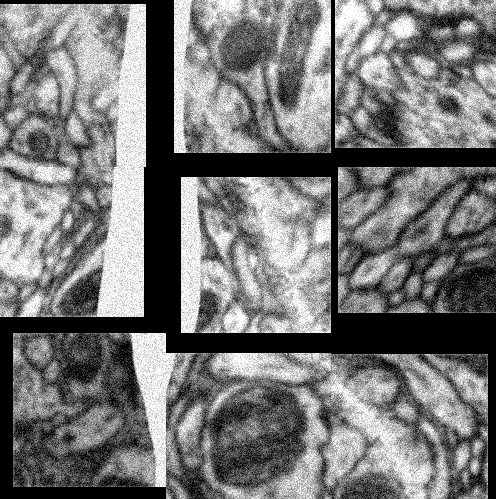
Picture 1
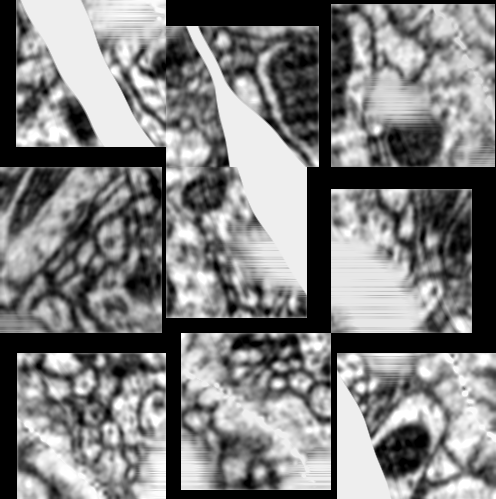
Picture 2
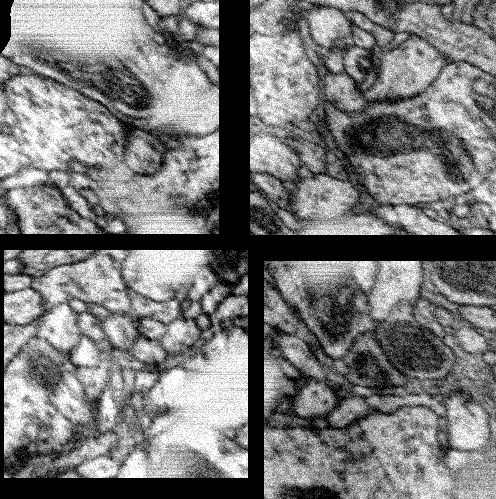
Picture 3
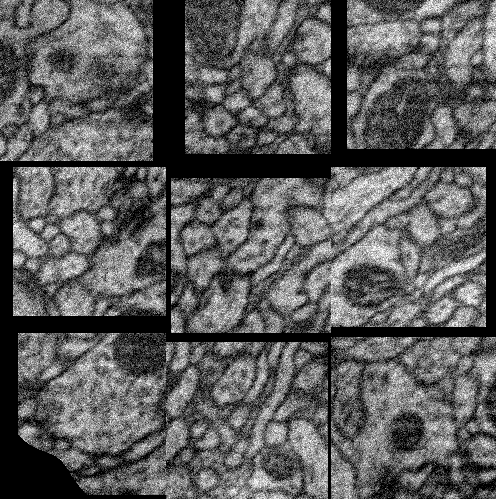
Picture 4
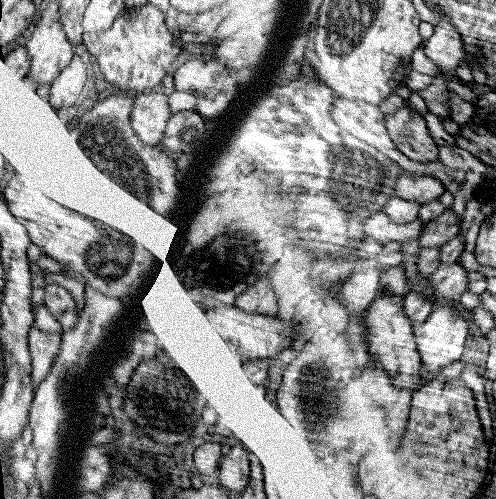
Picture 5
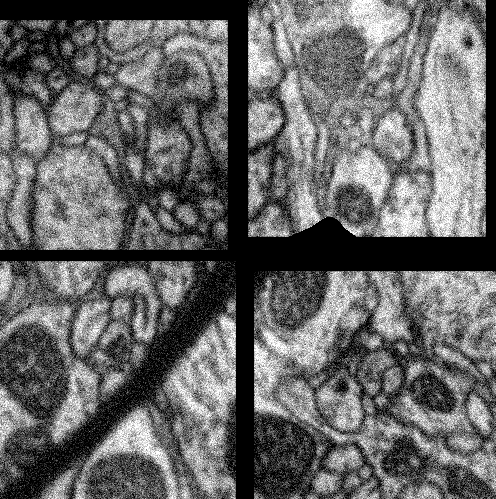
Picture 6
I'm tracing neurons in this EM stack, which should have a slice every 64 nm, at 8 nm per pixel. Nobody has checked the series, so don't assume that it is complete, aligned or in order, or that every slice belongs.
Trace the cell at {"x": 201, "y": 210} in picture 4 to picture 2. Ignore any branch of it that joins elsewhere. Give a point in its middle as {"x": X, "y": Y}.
{"x": 83, "y": 385}

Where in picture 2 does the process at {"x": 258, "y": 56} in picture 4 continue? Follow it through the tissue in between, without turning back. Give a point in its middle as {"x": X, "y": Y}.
{"x": 480, "y": 13}

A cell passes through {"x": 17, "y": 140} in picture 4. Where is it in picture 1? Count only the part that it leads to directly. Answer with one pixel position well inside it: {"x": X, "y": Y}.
{"x": 425, "y": 66}

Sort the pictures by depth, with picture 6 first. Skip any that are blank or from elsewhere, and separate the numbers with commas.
6, 5, 3, 2, 1, 4

